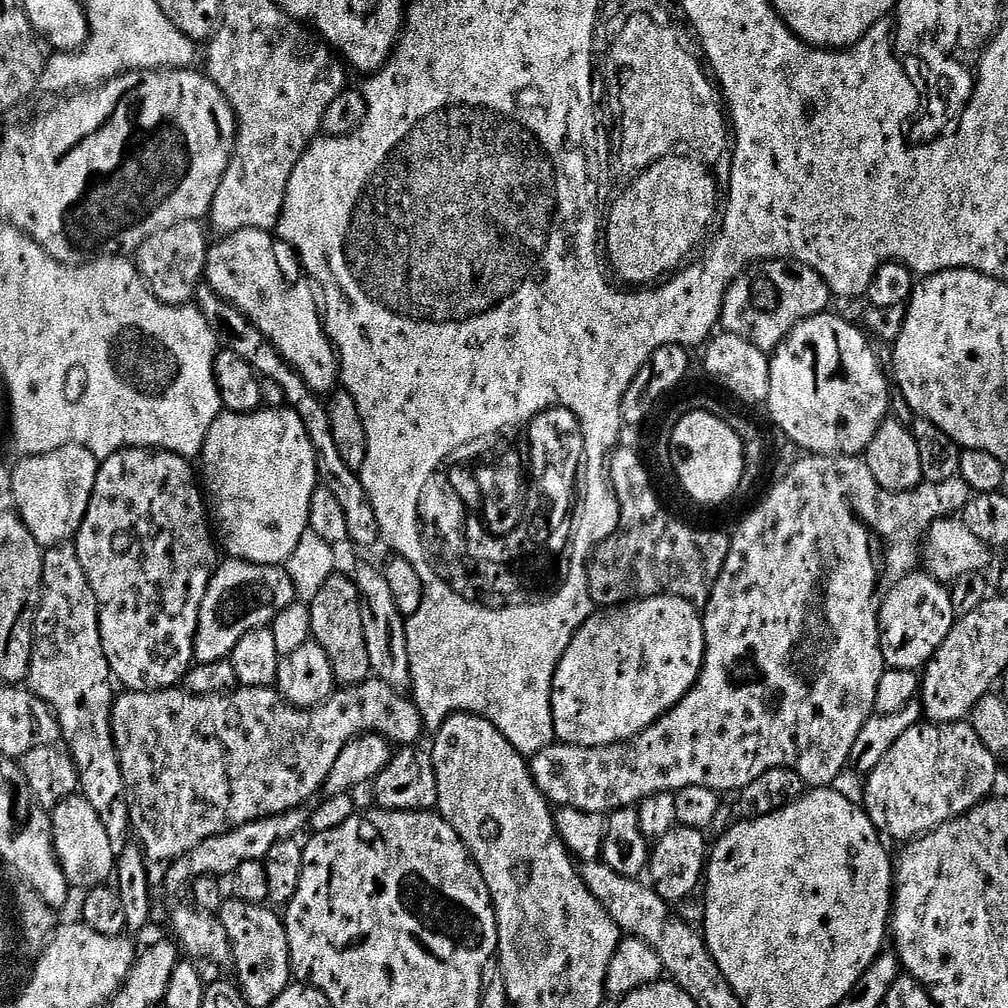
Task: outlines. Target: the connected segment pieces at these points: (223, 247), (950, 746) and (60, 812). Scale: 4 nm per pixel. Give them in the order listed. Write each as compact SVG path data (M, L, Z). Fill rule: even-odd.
M244 228L241 232L225 235L221 244L213 243L208 249L207 283L228 303L239 308L240 312L263 333L265 339L271 342L277 353L300 373L301 379L313 393L331 393L337 387L342 364L324 328L320 310L322 290L316 281L308 281L294 270L297 262L300 262L295 248L281 240L276 241L272 236L273 233L269 229Z
M924 722L921 728L913 726L902 733L898 742L890 750L884 761L867 773L868 789L864 792L863 803L869 813L880 815L879 823L888 827L892 836L903 842L928 835L935 828L941 828L959 816L965 816L971 808L976 808L993 795L1000 780L1000 764L997 753L976 733L968 722L938 724Z
M77 794L61 800L55 805L52 817L52 832L56 838L56 855L60 859L64 873L68 875L69 885L76 884L83 890L101 887L113 879L114 869L118 864L118 852L115 852L114 841L108 827L102 822L100 815L94 810L92 803Z

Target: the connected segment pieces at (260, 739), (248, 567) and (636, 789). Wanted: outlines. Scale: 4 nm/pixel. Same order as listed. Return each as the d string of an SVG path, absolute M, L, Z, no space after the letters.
M369 678L367 680L363 680L360 684L341 687L339 690L334 691L332 695L324 701L324 703L317 704L317 706L315 707L296 707L295 705L289 703L288 700L286 700L284 696L281 695L281 693L272 686L266 688L246 688L240 686L227 694L221 694L219 696L197 696L195 692L181 690L179 687L165 688L159 692L133 692L131 690L128 690L123 693L125 696L117 695L114 700L114 732L118 737L116 742L116 751L120 754L120 762L124 769L124 783L126 785L127 791L130 793L131 799L134 801L134 816L136 812L137 818L140 819L140 821L138 821L136 824L136 832L138 835L140 835L141 842L144 843L144 848L142 847L143 855L147 857L149 861L168 860L167 862L175 862L179 860L181 856L186 856L188 855L188 853L195 850L202 842L206 842L207 840L209 840L210 838L214 838L215 836L221 836L223 832L229 832L230 830L234 830L238 826L246 826L250 822L261 820L262 818L266 818L267 816L277 816L278 814L282 814L283 812L303 809L305 807L304 803L306 803L307 800L310 799L311 796L319 790L319 788L323 789L325 785L327 785L328 775L332 770L334 770L334 762L338 762L338 754L342 754L342 750L345 748L345 746L350 743L356 736L363 736L369 732L377 732L377 734L383 736L386 740L393 742L395 745L415 745L417 741L419 741L416 739L419 738L420 731L422 731L423 728L426 727L426 721L415 699L408 697L407 700L407 698L404 697L403 694L400 693L399 690L396 689L392 684L395 683L389 682L384 678Z
M228 558L212 575L206 598L202 602L196 631L195 659L201 664L229 659L246 634L269 627L279 612L297 603L297 600L295 582L287 567Z
M553 742L549 748L543 748L542 751L531 757L530 771L536 785L553 805L576 808L580 812L589 814L601 814L600 812L611 814L620 809L639 805L639 800L651 801L665 787L664 780L660 777L660 772L656 769L651 754L644 752L640 742L609 744L606 748L584 748L580 744Z

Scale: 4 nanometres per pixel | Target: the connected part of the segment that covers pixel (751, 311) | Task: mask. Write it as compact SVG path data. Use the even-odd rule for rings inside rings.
M799 258L769 260L761 268L764 269L749 282L745 296L739 286L729 291L722 324L736 334L743 333L744 324L749 324L746 335L757 348L776 350L803 320L821 315L827 309L824 307L831 302L832 292L825 273Z

